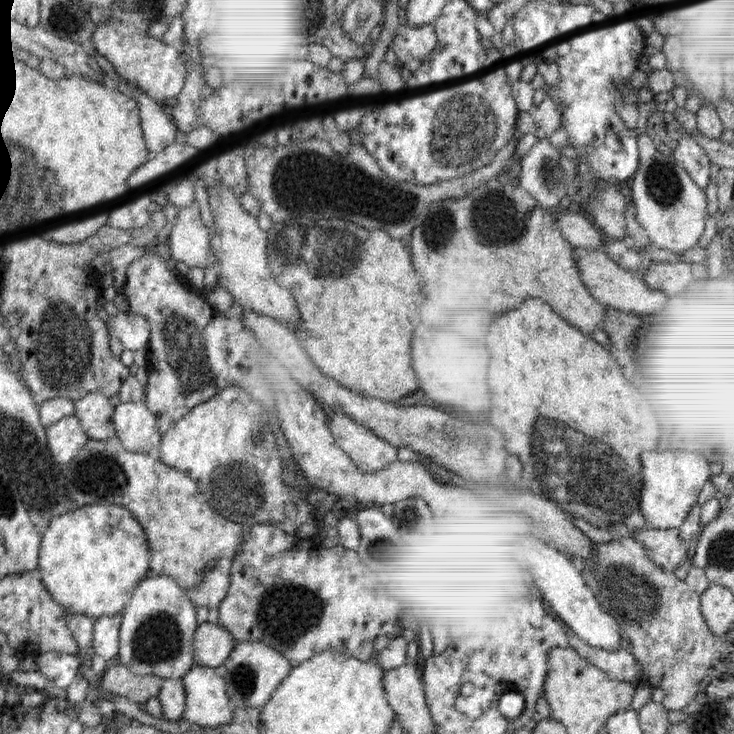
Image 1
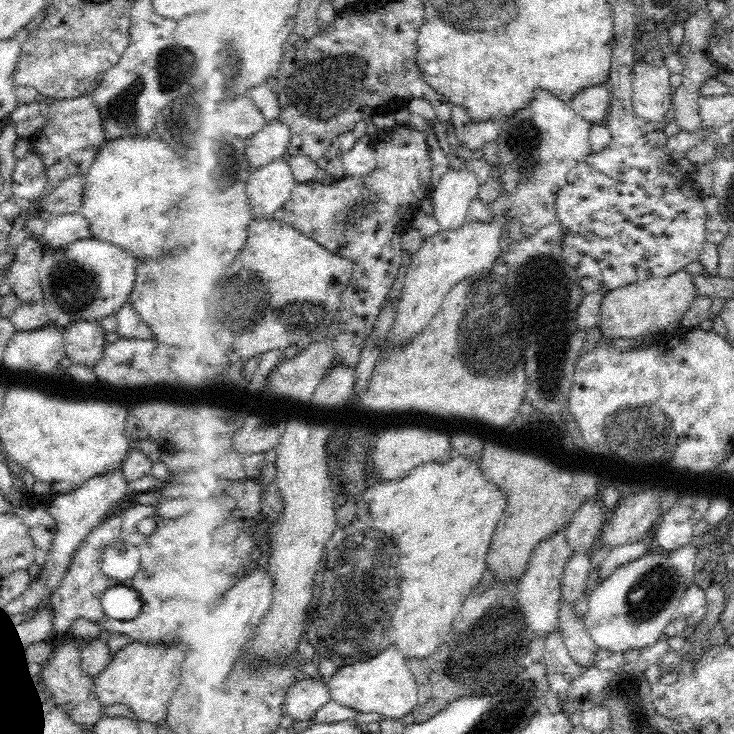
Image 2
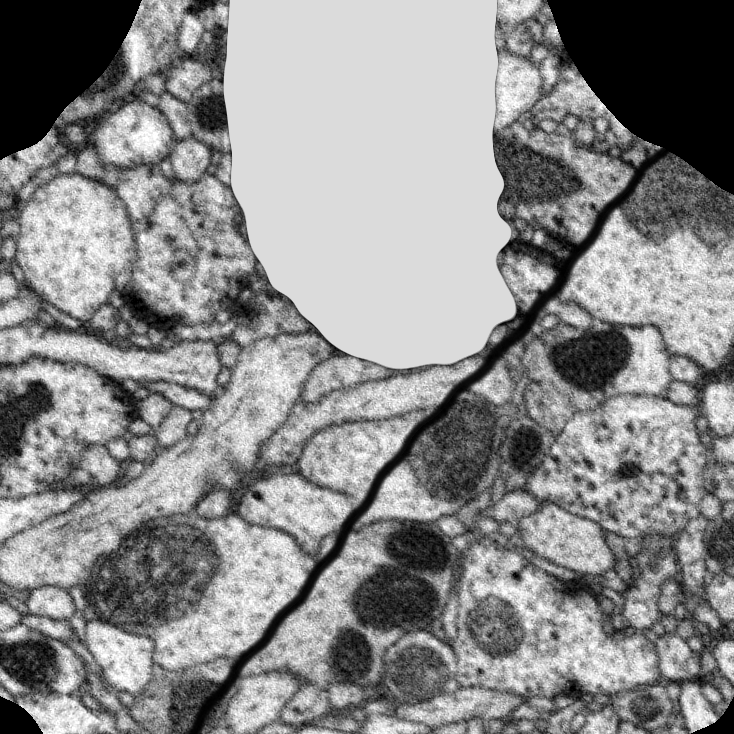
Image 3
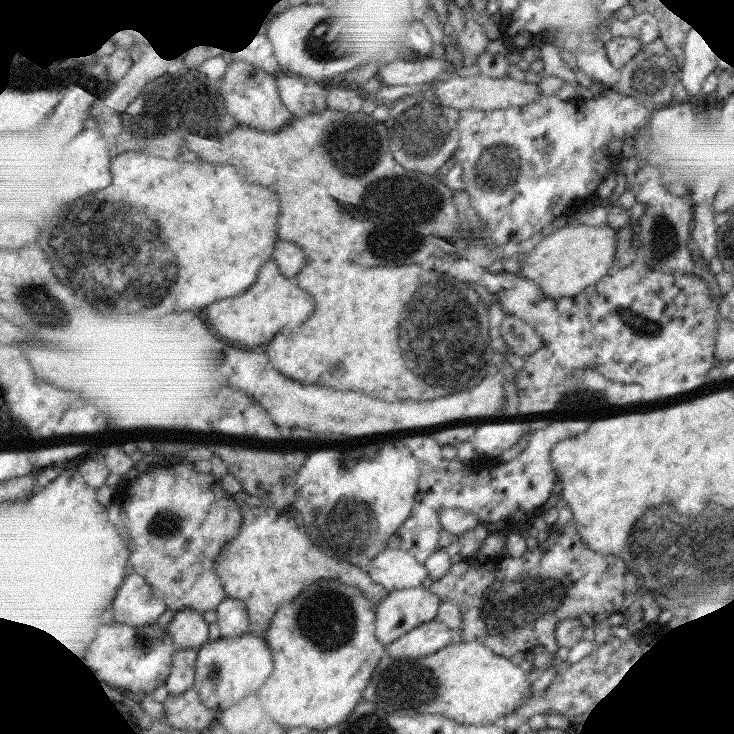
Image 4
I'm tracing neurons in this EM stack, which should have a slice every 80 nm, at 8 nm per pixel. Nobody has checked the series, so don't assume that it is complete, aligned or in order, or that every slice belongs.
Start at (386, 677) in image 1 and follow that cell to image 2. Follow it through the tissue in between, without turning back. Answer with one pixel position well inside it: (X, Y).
(75, 514)

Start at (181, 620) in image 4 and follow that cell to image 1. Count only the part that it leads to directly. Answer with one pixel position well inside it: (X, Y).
(212, 644)

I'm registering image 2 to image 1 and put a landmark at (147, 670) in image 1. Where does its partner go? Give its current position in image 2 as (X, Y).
(47, 280)

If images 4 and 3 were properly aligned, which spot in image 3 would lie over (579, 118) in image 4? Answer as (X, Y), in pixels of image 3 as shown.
(577, 671)

